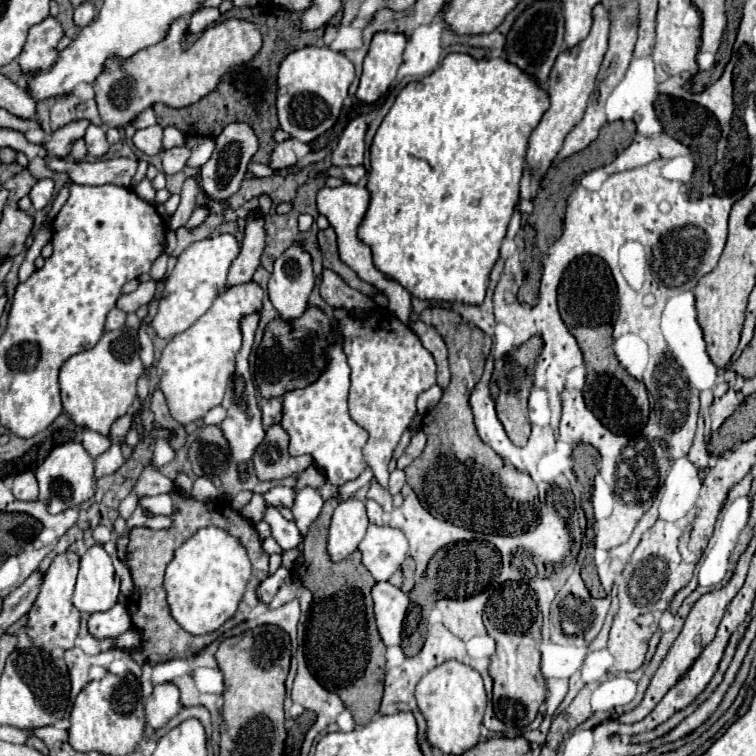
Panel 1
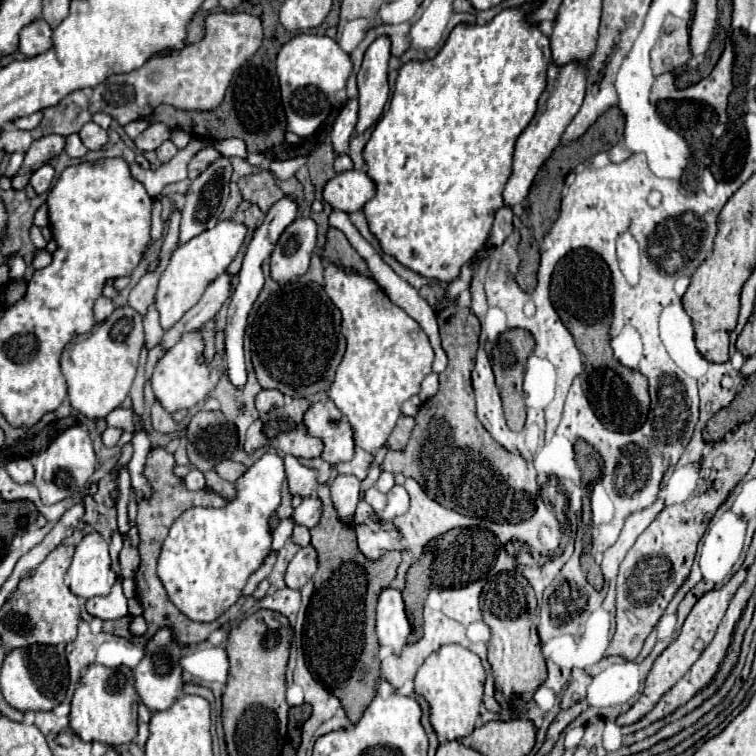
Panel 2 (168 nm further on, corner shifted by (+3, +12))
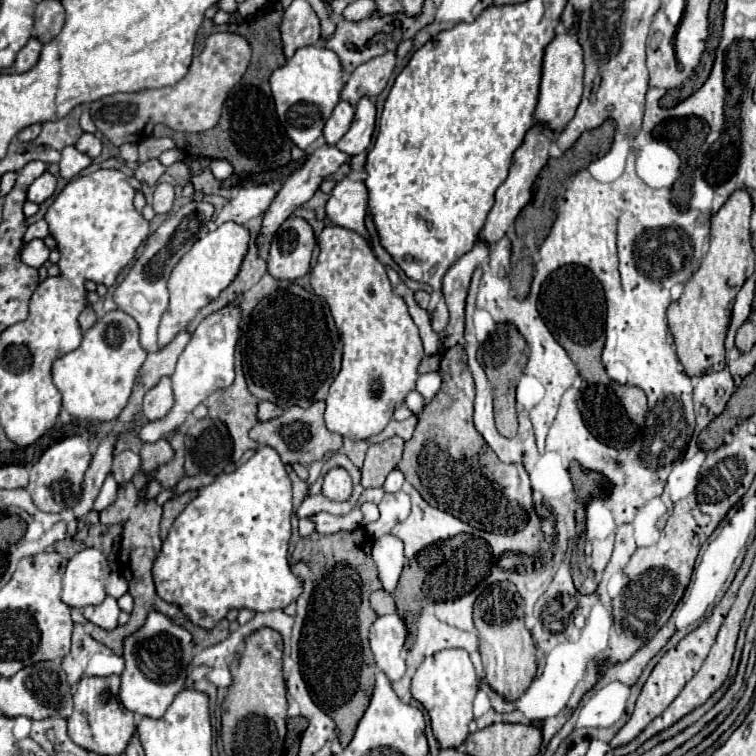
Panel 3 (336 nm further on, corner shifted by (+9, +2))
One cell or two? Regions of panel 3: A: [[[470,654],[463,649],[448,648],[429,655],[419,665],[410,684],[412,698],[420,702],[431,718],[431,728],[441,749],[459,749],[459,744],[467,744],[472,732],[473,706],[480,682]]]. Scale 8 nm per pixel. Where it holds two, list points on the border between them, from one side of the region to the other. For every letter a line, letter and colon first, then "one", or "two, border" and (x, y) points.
A: one

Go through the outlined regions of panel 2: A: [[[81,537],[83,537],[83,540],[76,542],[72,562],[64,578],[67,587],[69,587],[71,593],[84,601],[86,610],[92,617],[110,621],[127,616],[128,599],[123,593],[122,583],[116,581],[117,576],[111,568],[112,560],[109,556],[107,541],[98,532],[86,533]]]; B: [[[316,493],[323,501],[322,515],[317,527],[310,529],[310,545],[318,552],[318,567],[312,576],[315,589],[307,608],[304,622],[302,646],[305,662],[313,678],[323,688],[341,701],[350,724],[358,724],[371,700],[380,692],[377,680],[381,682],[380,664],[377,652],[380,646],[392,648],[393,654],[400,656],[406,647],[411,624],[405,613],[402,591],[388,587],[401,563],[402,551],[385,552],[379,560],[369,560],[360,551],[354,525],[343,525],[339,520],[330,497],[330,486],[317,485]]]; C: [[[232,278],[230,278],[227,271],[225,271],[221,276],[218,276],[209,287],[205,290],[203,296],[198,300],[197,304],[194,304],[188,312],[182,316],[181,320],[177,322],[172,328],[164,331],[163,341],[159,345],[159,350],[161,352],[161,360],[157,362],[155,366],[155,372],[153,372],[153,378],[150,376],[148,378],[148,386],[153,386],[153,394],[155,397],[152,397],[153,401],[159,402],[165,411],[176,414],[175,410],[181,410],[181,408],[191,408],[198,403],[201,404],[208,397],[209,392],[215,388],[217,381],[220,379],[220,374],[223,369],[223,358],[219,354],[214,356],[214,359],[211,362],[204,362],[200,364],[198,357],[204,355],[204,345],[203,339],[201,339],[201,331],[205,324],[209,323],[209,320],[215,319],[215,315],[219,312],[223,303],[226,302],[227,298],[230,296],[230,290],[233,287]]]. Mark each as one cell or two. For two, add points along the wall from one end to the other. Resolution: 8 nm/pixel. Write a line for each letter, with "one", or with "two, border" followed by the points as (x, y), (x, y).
A: two, border (116, 581), (105, 595), (94, 595), (84, 601)
B: two, border (387, 587), (377, 596), (375, 606), (375, 634), (380, 645)
C: two, border (200, 331), (186, 332), (176, 343), (161, 353)

